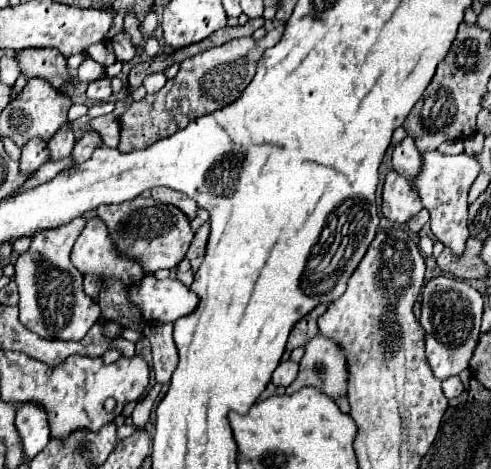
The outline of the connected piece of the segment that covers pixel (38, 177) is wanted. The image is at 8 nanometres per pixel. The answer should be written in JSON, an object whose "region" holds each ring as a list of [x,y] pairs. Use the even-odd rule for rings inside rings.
{"region":[[[67,157],[67,159],[63,159],[63,161],[57,161],[57,163],[45,163],[45,165],[41,165],[41,167],[23,183],[23,187],[17,189],[17,191],[25,191],[25,187],[37,187],[37,183],[47,183],[49,179],[53,179],[53,175],[57,175],[57,173],[63,171],[63,169],[67,169],[69,165],[71,165],[71,157]]]}

